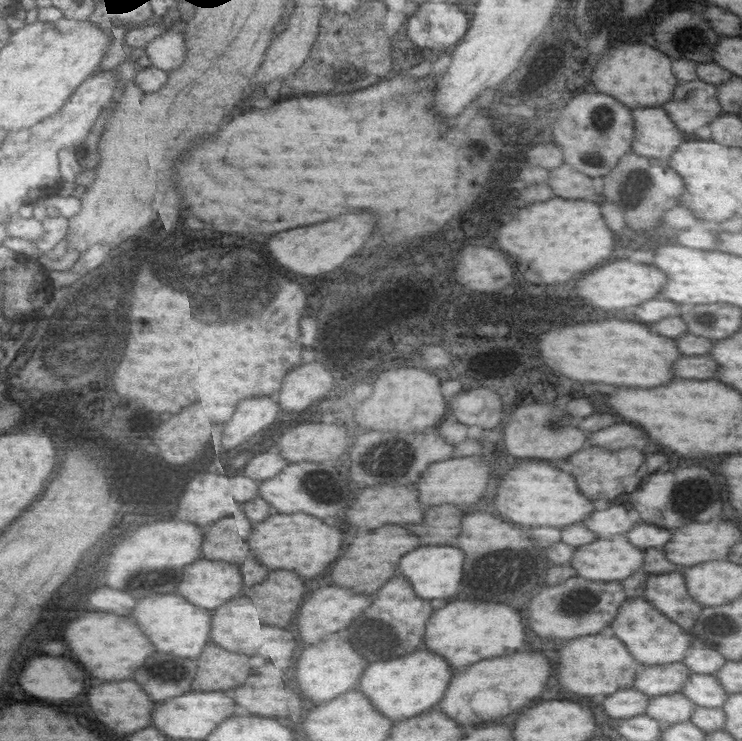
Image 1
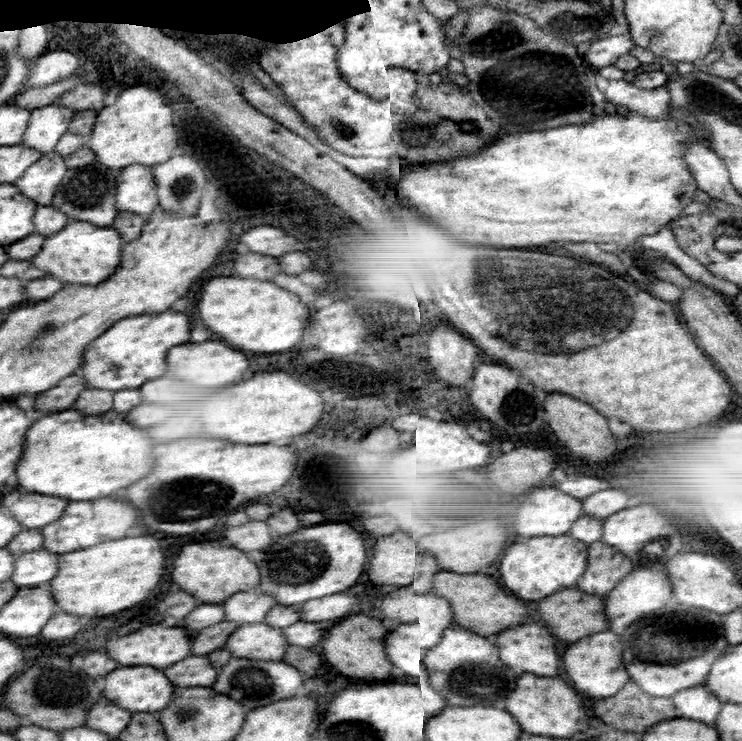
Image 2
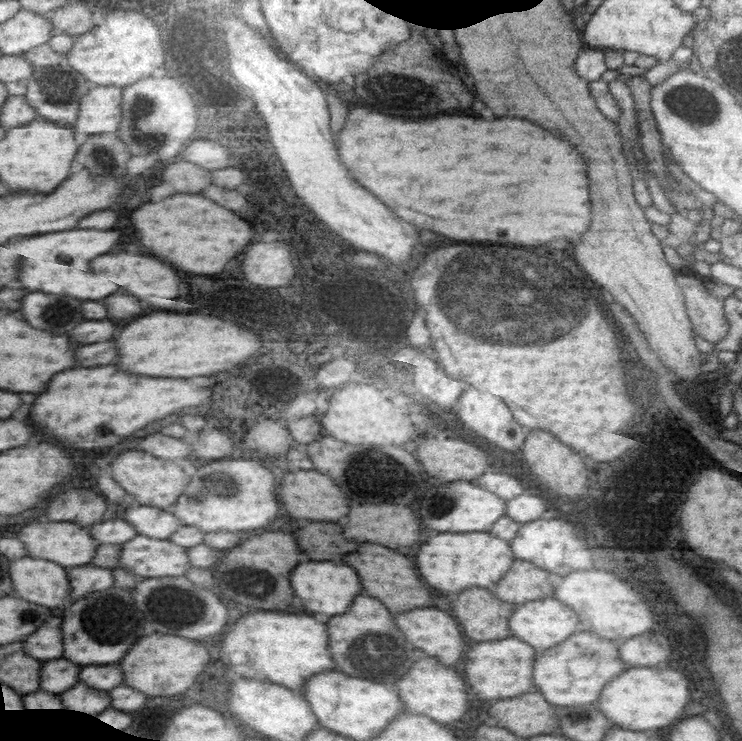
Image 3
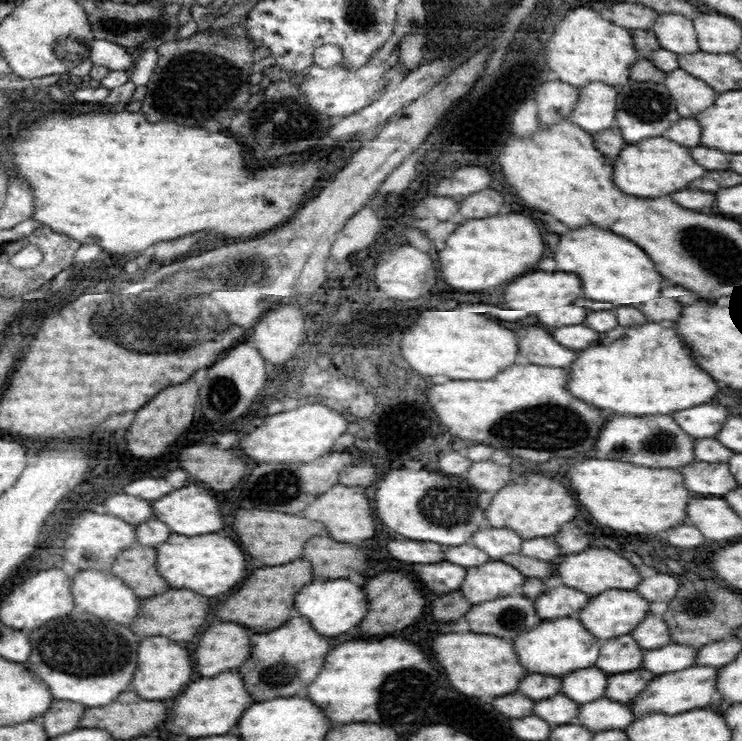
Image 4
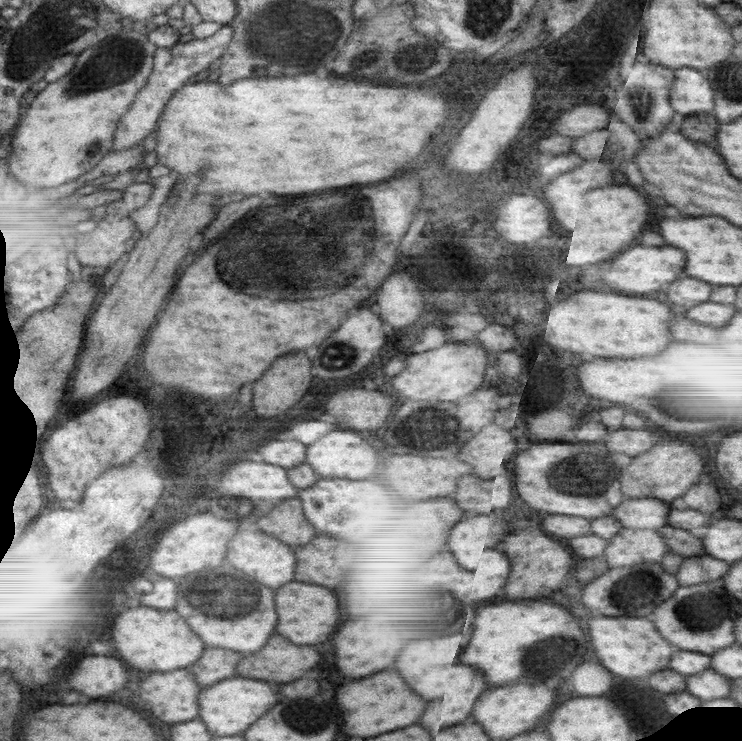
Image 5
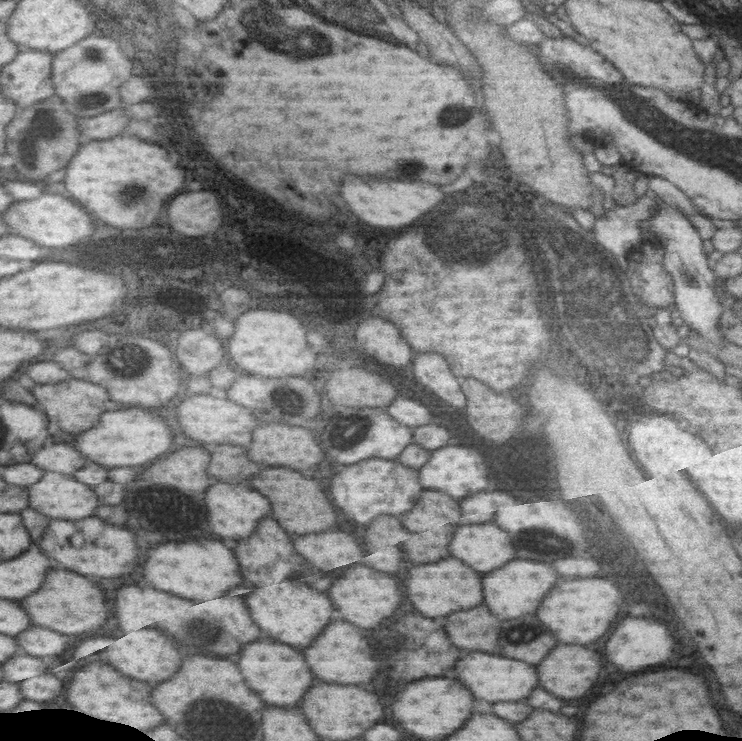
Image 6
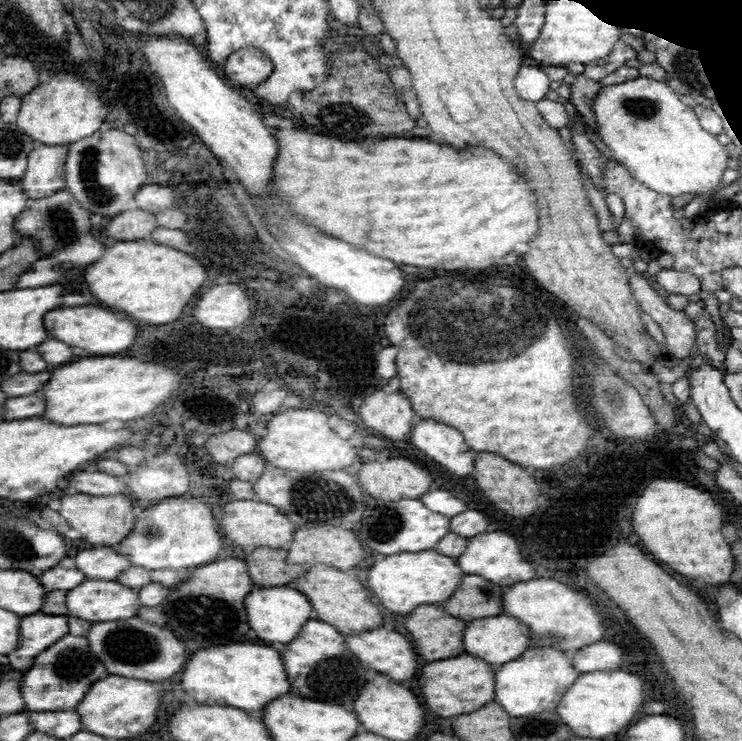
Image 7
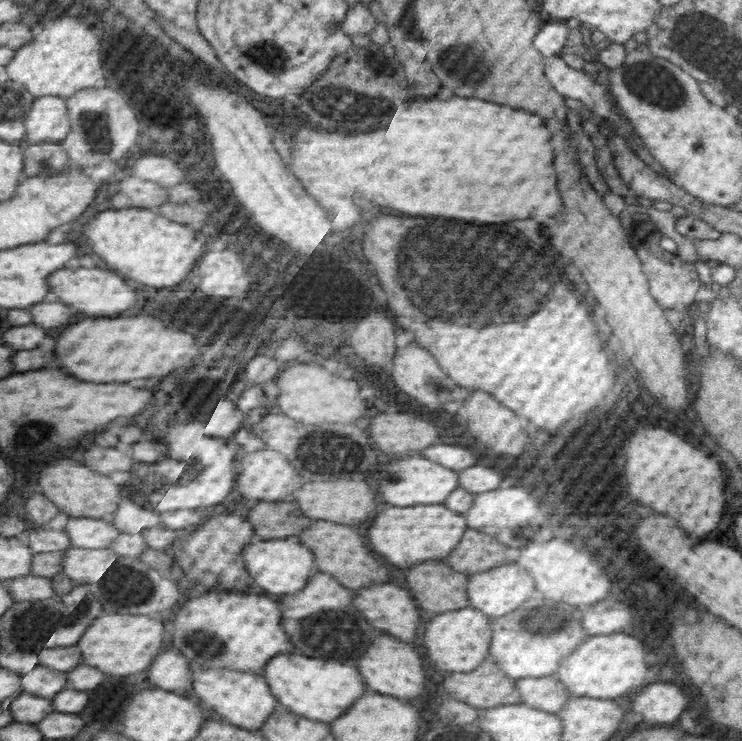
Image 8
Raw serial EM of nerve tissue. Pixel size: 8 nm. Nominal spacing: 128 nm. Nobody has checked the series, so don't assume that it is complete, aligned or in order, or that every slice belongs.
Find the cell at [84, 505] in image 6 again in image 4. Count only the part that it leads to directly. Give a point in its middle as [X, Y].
[492, 579]

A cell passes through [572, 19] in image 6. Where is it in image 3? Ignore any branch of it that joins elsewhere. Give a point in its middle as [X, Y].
[711, 139]

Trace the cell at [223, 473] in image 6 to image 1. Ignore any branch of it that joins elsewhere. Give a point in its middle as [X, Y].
[439, 526]

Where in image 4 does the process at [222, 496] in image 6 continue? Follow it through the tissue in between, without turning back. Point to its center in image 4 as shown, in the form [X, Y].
[331, 607]

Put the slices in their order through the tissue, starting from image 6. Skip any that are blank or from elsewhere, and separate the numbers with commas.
6, 1, 7, 3, 8, 5, 2, 4

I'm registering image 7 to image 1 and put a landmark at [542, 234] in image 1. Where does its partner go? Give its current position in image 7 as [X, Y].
[149, 277]

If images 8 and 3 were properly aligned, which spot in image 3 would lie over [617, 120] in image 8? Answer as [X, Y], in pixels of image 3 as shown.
[662, 145]

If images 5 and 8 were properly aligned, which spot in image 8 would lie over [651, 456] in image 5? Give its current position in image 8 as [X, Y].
[97, 475]

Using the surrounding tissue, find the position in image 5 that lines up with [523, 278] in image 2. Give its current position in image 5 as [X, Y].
[319, 219]

